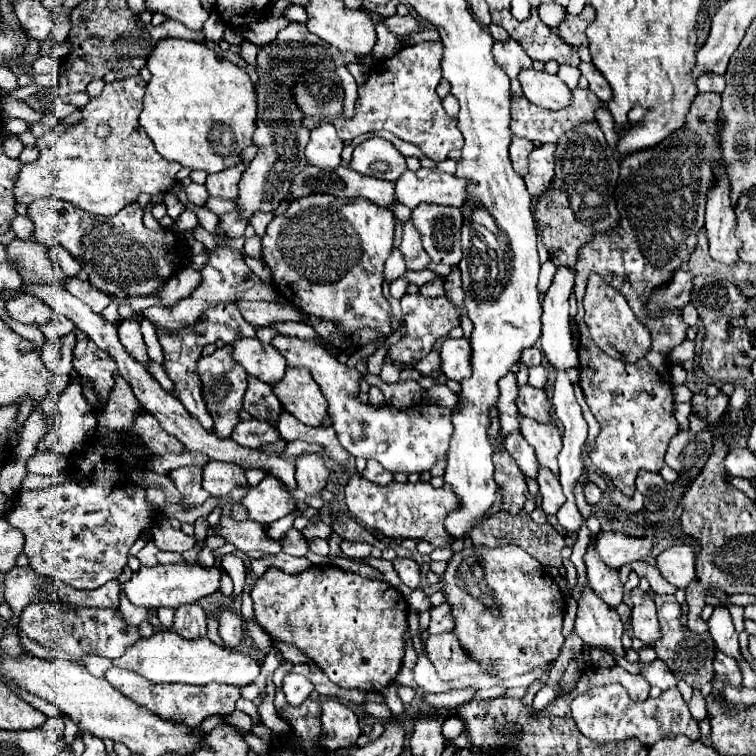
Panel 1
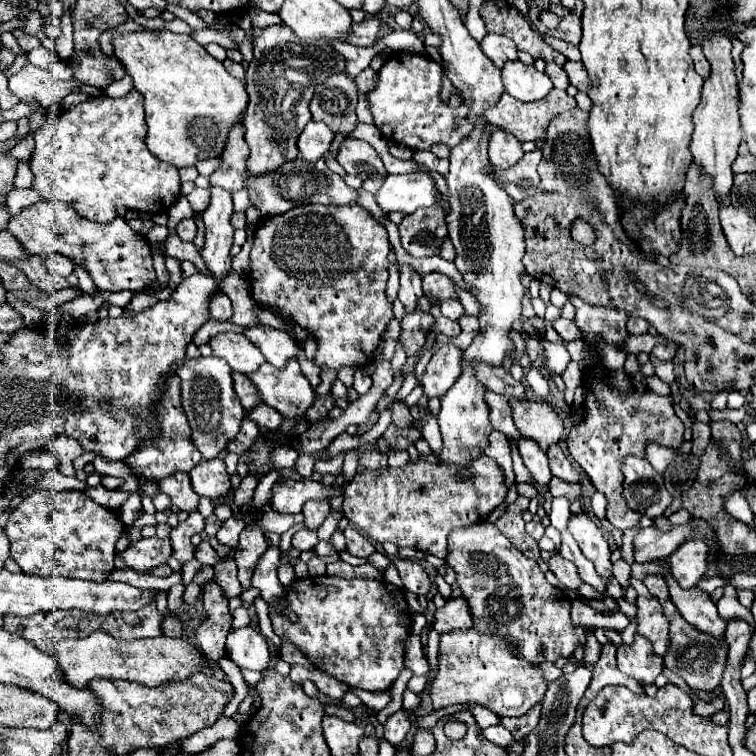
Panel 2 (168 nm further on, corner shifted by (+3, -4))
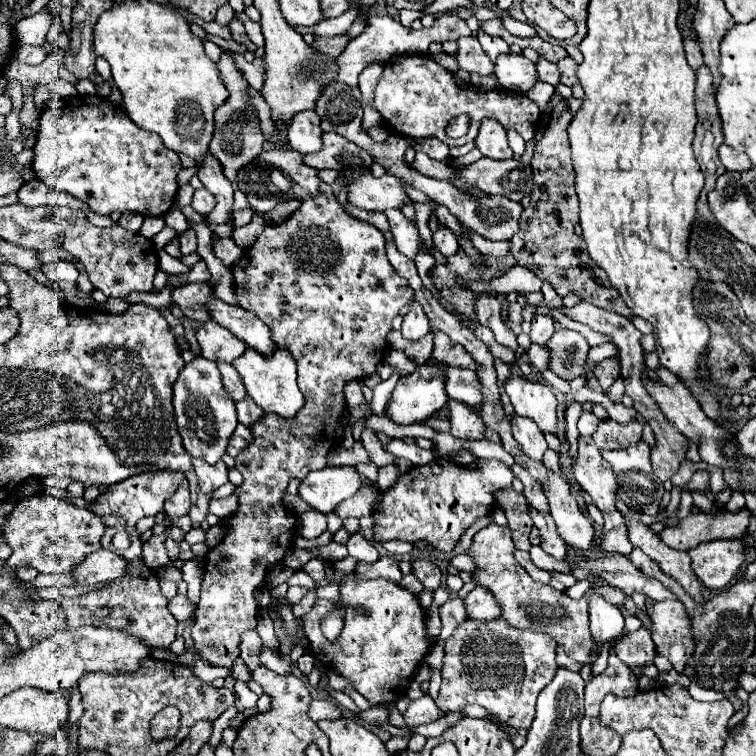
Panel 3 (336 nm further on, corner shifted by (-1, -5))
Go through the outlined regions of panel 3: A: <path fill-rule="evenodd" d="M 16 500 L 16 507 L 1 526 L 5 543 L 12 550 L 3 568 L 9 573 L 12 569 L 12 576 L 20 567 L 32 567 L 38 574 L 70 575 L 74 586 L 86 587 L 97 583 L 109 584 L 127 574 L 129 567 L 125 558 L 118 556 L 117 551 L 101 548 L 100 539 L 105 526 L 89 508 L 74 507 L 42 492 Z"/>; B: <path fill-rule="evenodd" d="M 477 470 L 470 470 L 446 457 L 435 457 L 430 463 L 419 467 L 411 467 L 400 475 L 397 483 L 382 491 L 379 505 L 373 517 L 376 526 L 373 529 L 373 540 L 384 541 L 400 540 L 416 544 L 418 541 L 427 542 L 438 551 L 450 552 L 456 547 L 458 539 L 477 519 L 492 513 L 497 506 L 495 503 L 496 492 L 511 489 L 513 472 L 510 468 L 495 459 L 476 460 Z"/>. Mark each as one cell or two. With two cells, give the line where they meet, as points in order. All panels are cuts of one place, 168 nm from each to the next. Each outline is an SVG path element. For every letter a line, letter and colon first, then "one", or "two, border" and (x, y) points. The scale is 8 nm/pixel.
A: two, border (100, 548), (89, 552), (71, 571), (71, 574)
B: one

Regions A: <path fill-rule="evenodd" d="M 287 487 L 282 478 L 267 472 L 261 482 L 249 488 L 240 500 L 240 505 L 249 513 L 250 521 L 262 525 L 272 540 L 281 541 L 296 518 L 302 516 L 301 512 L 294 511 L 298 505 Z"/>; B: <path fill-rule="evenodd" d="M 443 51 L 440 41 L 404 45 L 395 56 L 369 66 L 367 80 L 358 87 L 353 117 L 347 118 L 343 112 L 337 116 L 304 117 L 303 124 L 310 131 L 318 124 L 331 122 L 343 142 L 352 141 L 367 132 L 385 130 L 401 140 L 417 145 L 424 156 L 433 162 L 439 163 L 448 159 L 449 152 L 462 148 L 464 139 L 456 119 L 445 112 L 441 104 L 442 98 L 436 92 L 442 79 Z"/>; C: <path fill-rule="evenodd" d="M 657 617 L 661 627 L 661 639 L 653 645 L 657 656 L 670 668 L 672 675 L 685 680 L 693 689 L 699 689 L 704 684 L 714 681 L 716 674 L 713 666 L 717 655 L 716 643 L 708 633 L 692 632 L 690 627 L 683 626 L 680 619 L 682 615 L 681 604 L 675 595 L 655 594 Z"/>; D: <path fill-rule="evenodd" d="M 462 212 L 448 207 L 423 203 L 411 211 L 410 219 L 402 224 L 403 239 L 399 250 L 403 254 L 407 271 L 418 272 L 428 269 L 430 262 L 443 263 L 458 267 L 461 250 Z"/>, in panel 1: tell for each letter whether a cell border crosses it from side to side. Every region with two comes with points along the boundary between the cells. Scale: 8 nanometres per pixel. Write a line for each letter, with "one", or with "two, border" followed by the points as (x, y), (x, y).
A: two, border (293, 511), (278, 520), (264, 527)
B: one
C: one
D: two, border (410, 218), (411, 223), (419, 234), (419, 242), (423, 250), (432, 260)

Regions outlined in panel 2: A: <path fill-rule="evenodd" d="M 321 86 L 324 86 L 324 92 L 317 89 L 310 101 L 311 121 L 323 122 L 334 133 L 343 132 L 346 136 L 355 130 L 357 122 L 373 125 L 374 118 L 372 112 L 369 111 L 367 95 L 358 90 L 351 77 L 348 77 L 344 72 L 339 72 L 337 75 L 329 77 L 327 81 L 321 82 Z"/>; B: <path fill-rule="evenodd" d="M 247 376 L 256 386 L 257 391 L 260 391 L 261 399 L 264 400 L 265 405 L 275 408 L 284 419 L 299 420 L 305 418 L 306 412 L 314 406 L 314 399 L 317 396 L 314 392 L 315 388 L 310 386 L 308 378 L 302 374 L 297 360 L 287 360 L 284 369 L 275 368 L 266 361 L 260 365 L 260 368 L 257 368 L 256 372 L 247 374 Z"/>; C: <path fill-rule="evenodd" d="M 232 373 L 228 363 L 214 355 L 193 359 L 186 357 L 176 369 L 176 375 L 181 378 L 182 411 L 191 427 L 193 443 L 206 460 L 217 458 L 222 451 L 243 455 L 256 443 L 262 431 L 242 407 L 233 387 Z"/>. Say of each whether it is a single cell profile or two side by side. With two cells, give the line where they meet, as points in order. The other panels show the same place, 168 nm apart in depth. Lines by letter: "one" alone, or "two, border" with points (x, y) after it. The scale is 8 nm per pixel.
A: two, border (358, 90), (358, 100), (355, 105), (355, 117), (358, 121)
B: one
C: two, border (246, 414), (236, 434), (225, 445), (225, 450)

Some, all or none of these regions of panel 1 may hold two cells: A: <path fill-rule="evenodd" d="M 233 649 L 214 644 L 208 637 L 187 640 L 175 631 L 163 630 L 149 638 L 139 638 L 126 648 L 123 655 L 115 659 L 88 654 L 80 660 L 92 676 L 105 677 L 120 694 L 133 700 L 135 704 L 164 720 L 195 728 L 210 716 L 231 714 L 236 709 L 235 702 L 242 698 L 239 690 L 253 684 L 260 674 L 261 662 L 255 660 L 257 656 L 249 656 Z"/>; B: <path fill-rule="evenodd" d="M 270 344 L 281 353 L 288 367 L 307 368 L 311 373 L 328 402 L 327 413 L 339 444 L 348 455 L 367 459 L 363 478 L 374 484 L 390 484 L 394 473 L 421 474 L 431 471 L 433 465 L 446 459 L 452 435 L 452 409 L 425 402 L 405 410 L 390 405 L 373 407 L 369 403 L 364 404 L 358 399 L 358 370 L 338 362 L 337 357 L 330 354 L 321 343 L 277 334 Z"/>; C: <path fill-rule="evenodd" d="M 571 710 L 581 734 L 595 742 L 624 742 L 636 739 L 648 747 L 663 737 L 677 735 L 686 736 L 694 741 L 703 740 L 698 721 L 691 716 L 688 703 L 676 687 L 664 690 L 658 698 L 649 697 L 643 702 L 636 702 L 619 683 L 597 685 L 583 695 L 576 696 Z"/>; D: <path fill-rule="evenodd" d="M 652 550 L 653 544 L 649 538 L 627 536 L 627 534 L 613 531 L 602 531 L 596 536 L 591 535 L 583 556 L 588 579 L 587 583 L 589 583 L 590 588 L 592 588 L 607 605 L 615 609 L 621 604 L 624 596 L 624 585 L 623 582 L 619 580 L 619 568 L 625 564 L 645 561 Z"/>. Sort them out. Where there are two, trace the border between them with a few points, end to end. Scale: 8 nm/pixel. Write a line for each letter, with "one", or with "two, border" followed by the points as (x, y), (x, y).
A: two, border (104, 676), (108, 669), (116, 666), (159, 683), (202, 685), (218, 681), (240, 688)
B: two, border (367, 460), (373, 458), (393, 473)
C: one
D: two, border (596, 536), (594, 548), (598, 555), (606, 563), (618, 569)

